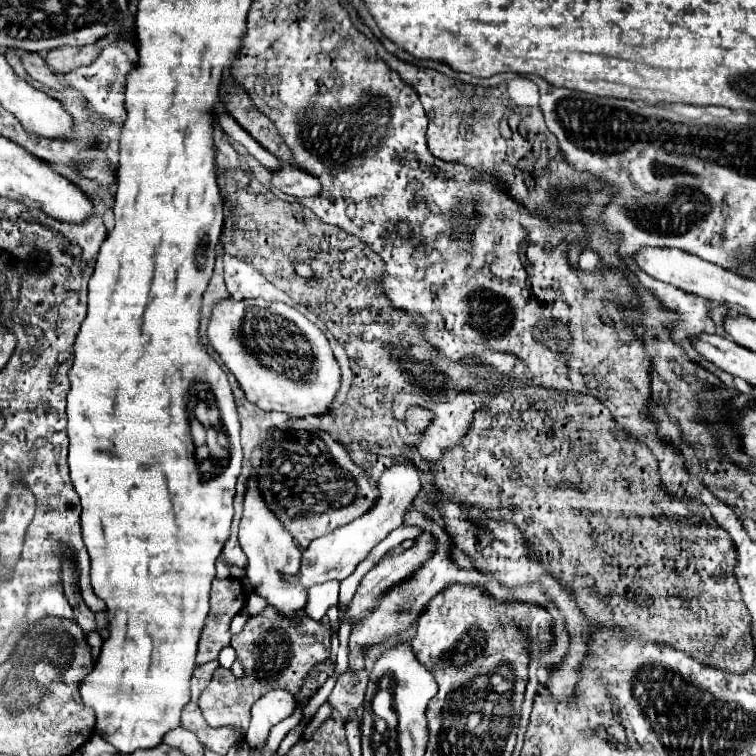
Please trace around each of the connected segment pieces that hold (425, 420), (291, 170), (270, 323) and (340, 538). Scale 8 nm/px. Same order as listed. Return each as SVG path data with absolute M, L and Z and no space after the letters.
M411 407L409 411L407 411L407 417L405 417L405 427L407 427L407 431L405 431L405 437L403 437L403 441L407 443L407 445L417 445L417 441L419 441L419 433L429 425L429 421L433 419L433 413L431 411L423 411L423 409L419 409L419 407Z
M283 165L277 171L271 171L271 183L283 193L293 197L311 197L321 191L321 185L315 177L289 165Z
M221 299L213 305L207 323L207 339L239 381L241 389L245 391L245 397L265 411L285 411L293 417L321 415L335 399L341 381L341 371L327 337L313 321L309 321L305 315L285 303L269 303L263 299Z
M393 465L391 469L387 469L383 473L383 479L377 483L379 495L375 499L375 505L363 517L357 517L355 521L341 525L339 529L331 531L325 537L313 539L311 545L303 549L303 561L301 561L299 573L295 573L295 577L287 577L287 581L299 581L305 587L313 587L317 583L325 583L331 579L339 579L339 581L347 579L355 571L355 567L367 557L367 553L381 539L385 539L389 531L401 525L403 515L407 513L407 509L411 507L411 501L419 493L419 487L421 483L419 483L415 465Z

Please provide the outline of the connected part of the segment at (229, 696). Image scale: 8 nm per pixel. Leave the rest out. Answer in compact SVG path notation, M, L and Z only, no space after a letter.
M271 607L255 617L249 617L243 631L231 637L231 647L237 651L237 659L243 663L245 675L239 679L231 673L231 669L215 669L213 681L199 697L199 707L205 721L211 727L233 727L245 735L251 719L251 705L271 689L285 689L291 695L297 695L309 671L317 663L329 659L329 645L331 627L317 623L307 615L303 615L303 625L291 625L287 617L279 617L279 613L275 613Z

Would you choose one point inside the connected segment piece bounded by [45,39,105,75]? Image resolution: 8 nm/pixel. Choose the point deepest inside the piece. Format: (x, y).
(65, 59)

